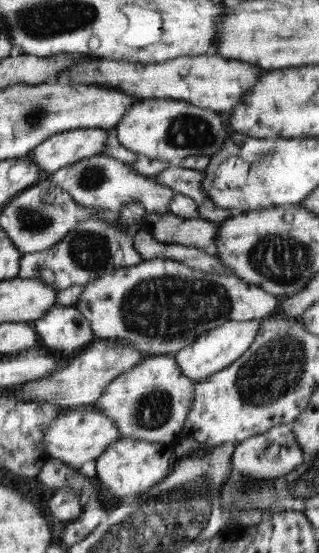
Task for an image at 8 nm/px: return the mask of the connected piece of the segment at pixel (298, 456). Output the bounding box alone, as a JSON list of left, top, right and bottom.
[231,424,303,481]

